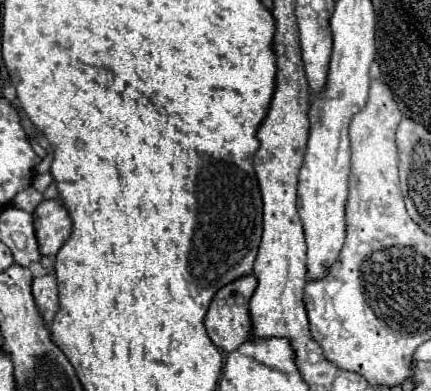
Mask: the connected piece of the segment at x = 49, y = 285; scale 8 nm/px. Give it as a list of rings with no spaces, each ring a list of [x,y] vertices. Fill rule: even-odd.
[[[47,274],[43,278],[35,278],[33,280],[33,298],[37,302],[37,308],[39,308],[45,324],[49,326],[53,316],[59,310],[59,294],[57,294],[57,280],[55,280],[55,276]]]

